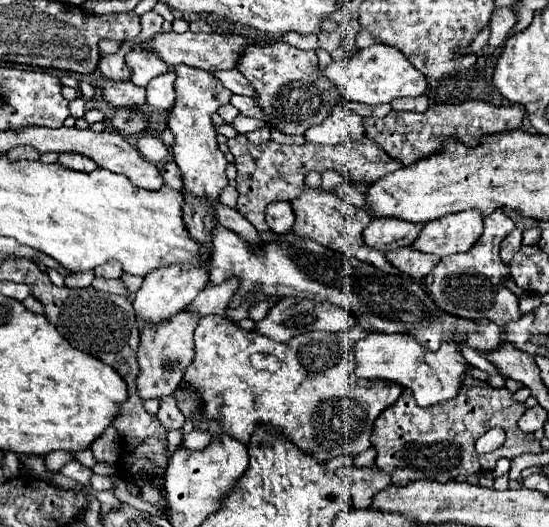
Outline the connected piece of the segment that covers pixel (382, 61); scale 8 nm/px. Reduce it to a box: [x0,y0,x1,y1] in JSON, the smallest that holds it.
[324,43,428,105]

